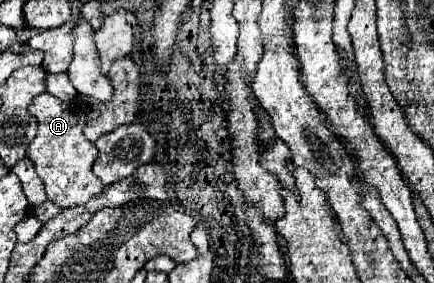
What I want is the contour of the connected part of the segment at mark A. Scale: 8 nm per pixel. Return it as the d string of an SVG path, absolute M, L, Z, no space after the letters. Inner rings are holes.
M50 93L34 97L28 111L38 119L38 135L28 147L28 157L32 159L36 173L44 181L46 195L60 207L84 205L90 197L102 195L102 181L92 171L92 165L98 157L98 149L90 143L82 129L86 125L86 113L80 107L62 101Z

